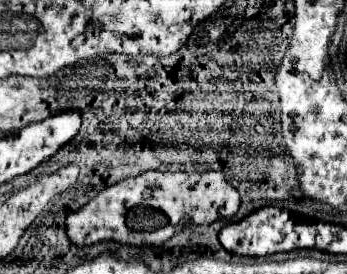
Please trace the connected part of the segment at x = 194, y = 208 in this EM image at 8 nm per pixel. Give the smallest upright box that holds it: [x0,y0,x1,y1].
[67,170,239,246]

